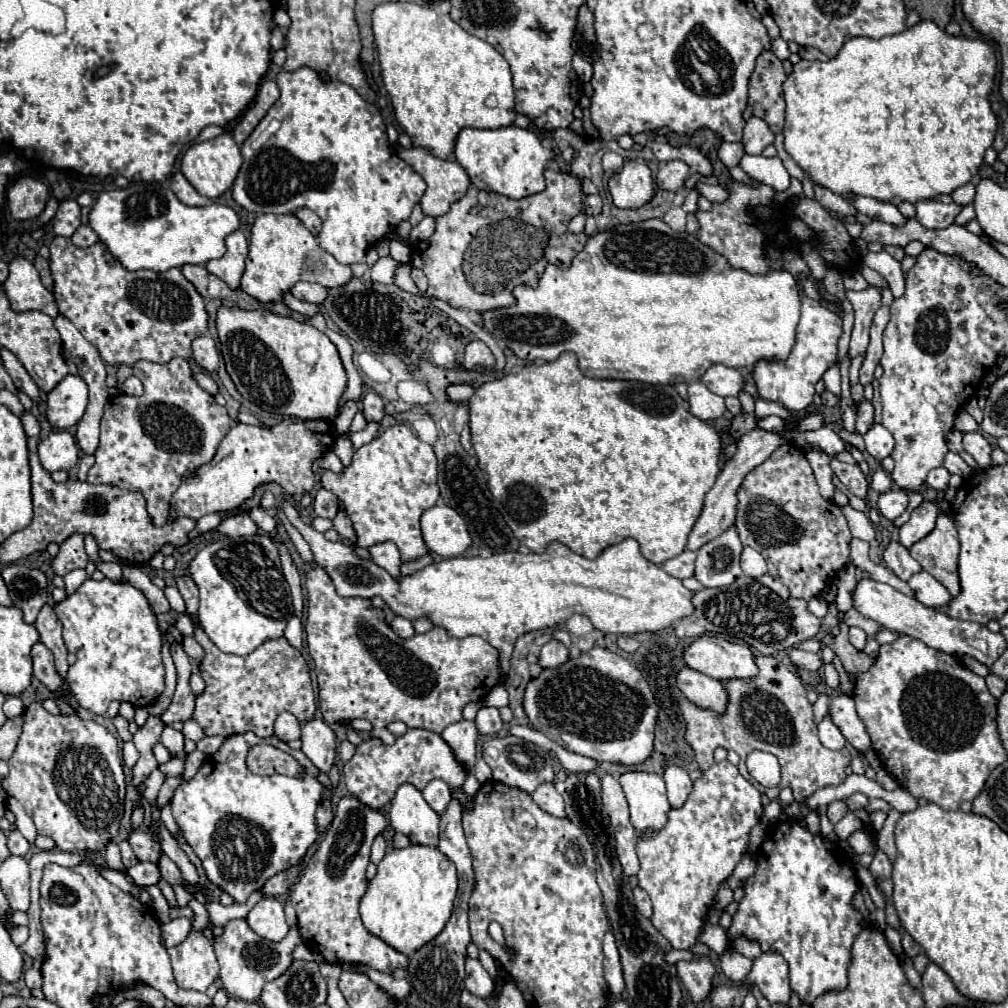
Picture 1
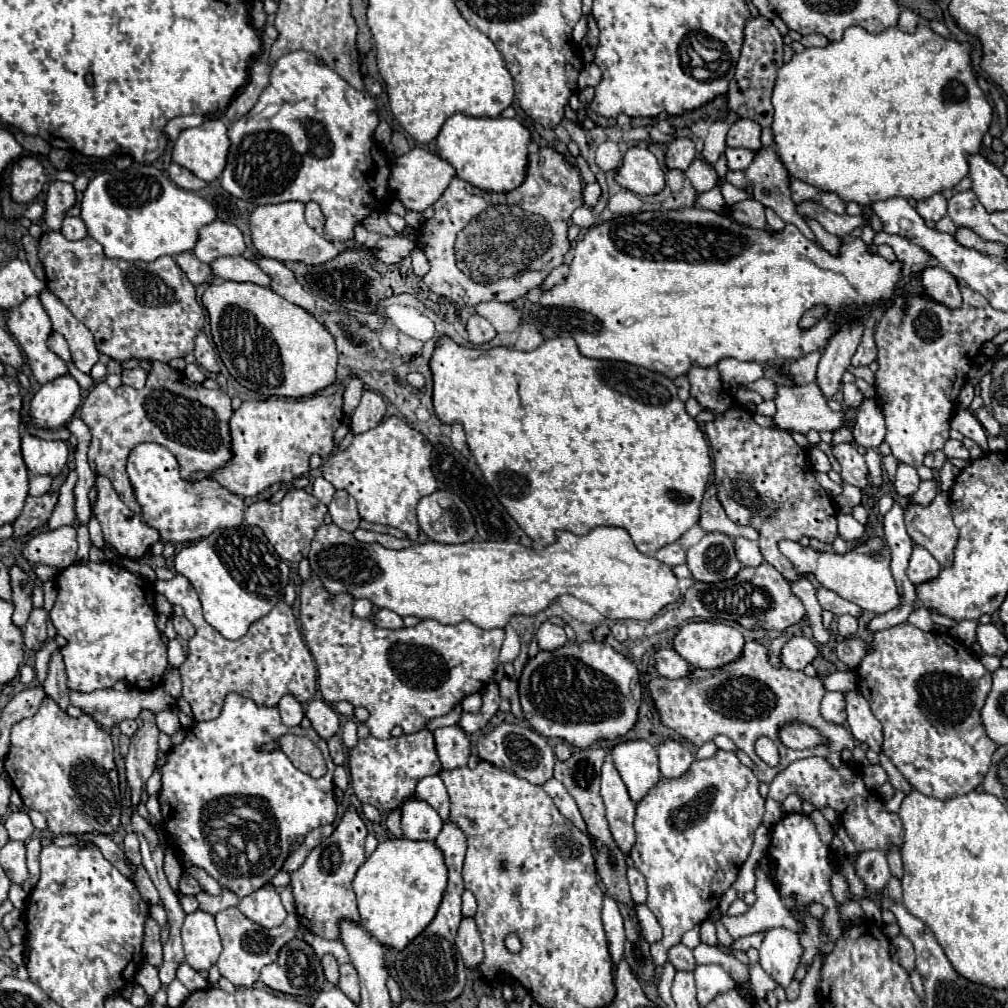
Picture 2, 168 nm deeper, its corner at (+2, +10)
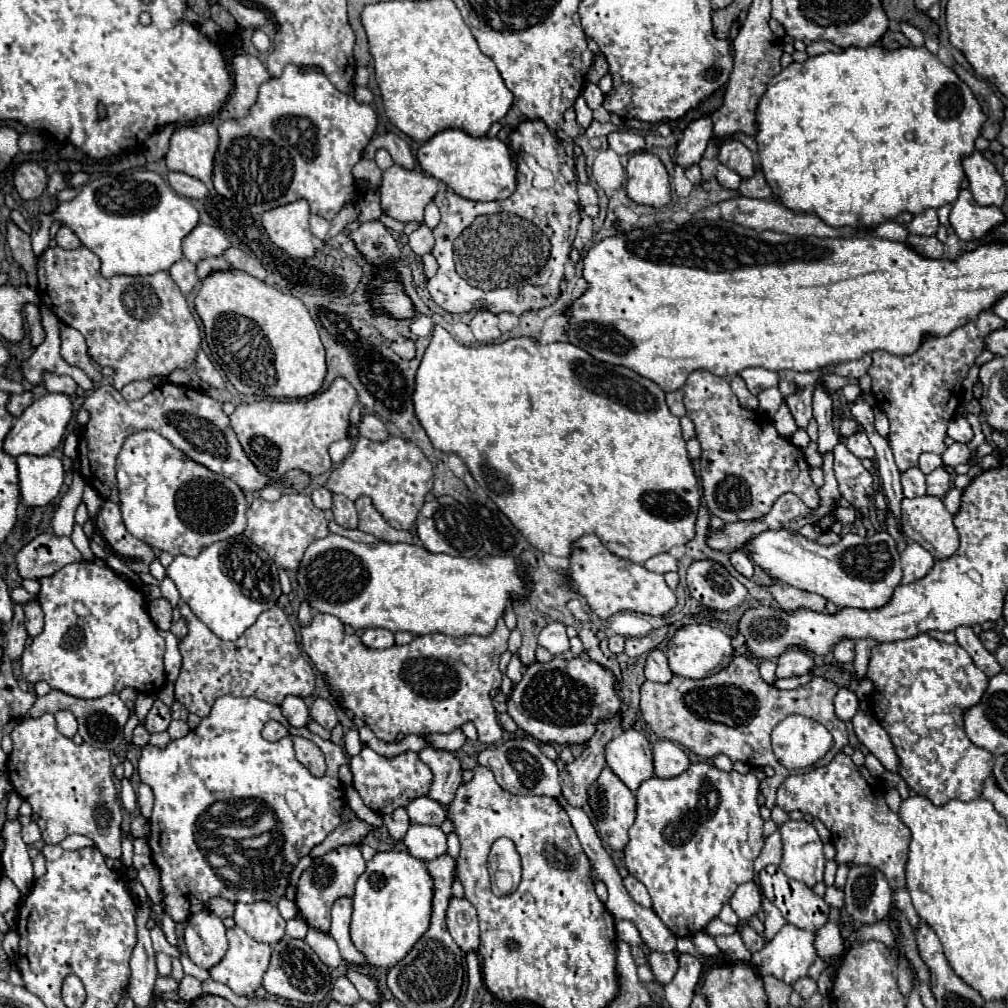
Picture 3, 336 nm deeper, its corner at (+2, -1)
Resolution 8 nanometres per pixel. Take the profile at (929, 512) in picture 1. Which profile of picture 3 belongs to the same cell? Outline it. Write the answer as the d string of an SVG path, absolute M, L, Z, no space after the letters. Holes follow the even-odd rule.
M937 468L937 472L931 472L927 476L927 494L929 496L943 498L949 486L951 486L951 476L943 468Z

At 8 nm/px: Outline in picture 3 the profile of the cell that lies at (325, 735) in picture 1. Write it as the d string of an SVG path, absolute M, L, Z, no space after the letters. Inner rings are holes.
M317 698L311 706L311 718L321 724L325 730L333 730L337 726L337 712L335 712L335 706L323 698Z

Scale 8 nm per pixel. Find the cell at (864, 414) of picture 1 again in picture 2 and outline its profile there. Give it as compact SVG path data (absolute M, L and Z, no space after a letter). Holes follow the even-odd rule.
M845 423L841 429L833 431L833 443L831 445L837 445L837 443L849 443L853 439L851 435L851 423Z

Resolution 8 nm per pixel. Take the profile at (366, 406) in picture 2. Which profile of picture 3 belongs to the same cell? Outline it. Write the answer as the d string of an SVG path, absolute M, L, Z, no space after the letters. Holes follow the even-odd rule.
M365 414L359 422L359 434L369 438L369 440L375 440L375 442L381 442L381 440L387 440L387 428L385 424L375 416L375 414Z

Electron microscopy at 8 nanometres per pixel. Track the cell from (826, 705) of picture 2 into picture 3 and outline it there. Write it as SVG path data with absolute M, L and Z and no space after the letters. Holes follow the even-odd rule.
M841 688L833 700L833 706L835 706L835 716L843 722L849 722L857 712L859 702L853 692L849 692L847 688Z

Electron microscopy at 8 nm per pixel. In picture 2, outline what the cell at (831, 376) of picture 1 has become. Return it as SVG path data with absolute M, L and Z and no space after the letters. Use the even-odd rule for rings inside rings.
M863 399L863 405L857 409L853 425L853 445L865 449L877 449L885 437L885 419L879 405L871 399Z

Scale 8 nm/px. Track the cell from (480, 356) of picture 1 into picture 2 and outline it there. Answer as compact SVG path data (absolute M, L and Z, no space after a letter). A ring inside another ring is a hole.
M477 313L469 317L467 331L469 331L469 341L473 345L483 345L483 343L487 343L487 341L491 341L495 337L493 325L485 317L481 317Z

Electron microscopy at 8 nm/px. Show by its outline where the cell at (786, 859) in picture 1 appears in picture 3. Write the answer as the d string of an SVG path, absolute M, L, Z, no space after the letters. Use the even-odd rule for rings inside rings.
M789 820L781 828L783 838L783 860L779 868L793 880L799 880L813 888L823 880L823 842L813 828L813 824L805 820Z

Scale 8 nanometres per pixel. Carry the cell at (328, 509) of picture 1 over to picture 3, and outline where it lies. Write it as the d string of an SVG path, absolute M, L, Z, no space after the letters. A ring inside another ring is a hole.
M317 488L317 490L313 490L311 498L313 498L313 502L315 502L317 508L321 508L321 510L329 510L329 508L331 508L331 498L333 498L333 494L331 494L327 488Z

